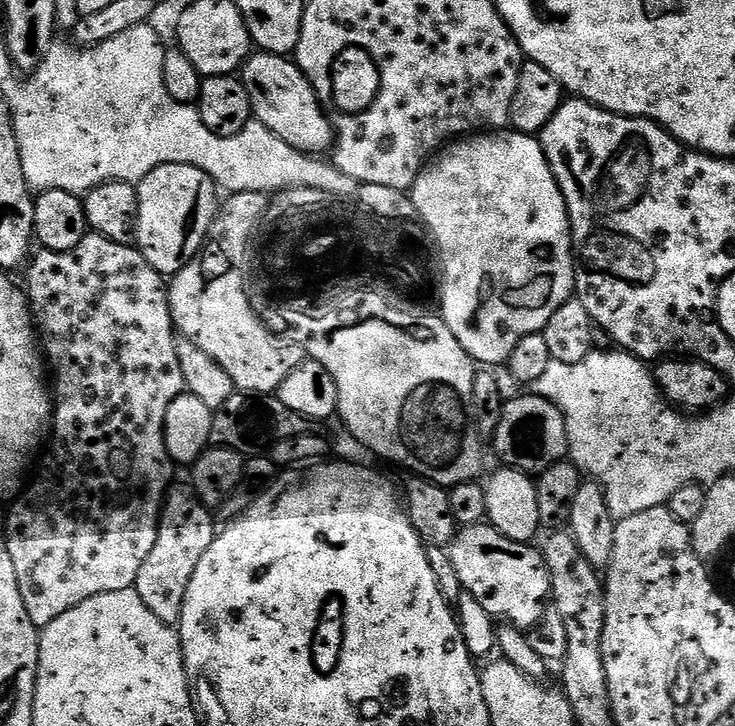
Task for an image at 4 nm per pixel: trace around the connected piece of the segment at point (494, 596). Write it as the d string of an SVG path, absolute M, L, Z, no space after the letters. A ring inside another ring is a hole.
M481 522L461 527L447 551L460 579L461 589L478 598L478 606L482 606L482 610L486 610L497 621L510 623L521 630L532 630L544 619L546 601L552 595L544 553L539 547L532 547L536 546L523 540L506 538L506 534L502 534L491 524Z

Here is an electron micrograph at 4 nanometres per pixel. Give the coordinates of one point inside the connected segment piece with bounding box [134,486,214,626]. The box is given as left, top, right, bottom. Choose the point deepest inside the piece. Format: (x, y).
(185, 533)

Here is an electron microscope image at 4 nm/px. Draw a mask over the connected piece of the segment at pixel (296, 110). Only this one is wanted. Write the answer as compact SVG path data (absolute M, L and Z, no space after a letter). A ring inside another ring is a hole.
M257 51L244 61L242 79L246 94L252 103L254 119L262 126L266 126L266 130L278 134L278 138L282 138L282 142L286 142L298 152L309 154L324 154L327 148L329 151L333 147L334 129L329 113L324 113L325 105L316 97L312 83L306 79L303 70L289 57L276 56L273 52Z

